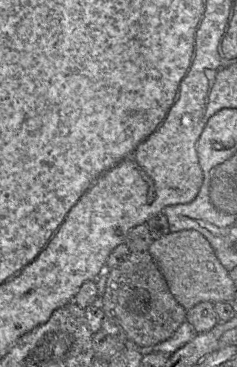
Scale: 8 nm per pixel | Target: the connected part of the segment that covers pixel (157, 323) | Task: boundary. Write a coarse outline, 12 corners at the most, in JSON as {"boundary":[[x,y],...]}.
{"boundary":[[148,251],[106,269],[105,316],[139,346],[186,321]]}

